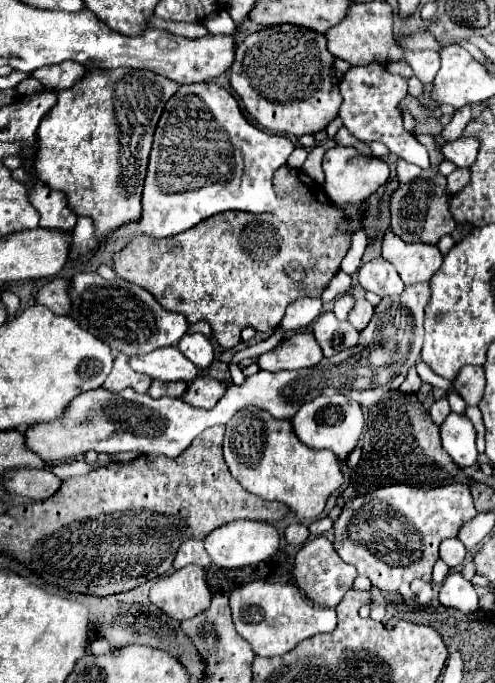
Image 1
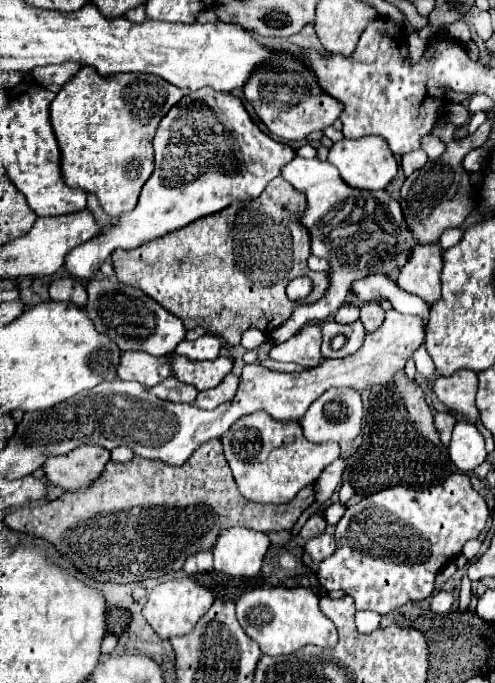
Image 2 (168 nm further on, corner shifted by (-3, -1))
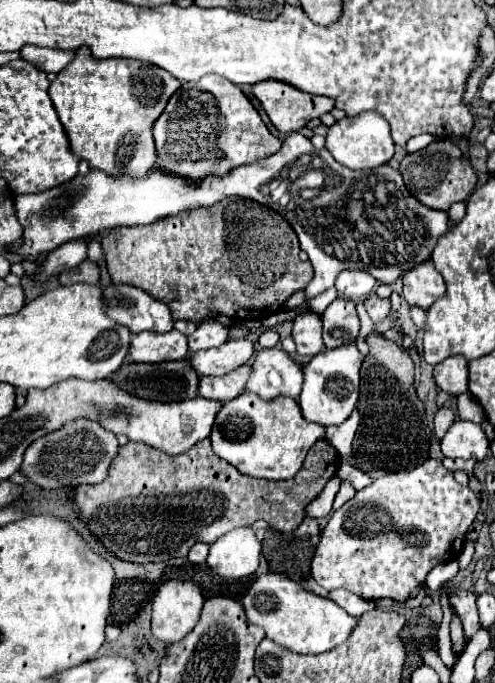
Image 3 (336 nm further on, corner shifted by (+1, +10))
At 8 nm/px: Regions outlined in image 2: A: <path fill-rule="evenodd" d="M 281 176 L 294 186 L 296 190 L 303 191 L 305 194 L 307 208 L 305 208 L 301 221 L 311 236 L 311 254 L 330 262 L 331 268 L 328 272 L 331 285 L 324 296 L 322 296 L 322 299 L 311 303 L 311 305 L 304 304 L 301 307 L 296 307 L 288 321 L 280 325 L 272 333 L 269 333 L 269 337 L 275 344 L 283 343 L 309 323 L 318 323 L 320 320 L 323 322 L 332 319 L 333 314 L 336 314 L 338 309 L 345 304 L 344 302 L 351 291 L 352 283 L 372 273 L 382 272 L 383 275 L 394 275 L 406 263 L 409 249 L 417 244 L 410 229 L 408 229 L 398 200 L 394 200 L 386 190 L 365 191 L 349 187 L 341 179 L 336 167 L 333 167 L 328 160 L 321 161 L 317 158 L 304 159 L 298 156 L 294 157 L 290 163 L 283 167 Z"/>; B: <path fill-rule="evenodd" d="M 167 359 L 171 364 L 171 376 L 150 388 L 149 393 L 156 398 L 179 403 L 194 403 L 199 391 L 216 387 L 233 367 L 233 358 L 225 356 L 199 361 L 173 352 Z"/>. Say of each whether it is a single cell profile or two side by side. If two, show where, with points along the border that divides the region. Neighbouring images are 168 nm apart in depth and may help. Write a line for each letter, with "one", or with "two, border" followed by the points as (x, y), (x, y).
A: one
B: two, border (171, 376), (173, 375), (182, 382), (191, 384), (198, 391)

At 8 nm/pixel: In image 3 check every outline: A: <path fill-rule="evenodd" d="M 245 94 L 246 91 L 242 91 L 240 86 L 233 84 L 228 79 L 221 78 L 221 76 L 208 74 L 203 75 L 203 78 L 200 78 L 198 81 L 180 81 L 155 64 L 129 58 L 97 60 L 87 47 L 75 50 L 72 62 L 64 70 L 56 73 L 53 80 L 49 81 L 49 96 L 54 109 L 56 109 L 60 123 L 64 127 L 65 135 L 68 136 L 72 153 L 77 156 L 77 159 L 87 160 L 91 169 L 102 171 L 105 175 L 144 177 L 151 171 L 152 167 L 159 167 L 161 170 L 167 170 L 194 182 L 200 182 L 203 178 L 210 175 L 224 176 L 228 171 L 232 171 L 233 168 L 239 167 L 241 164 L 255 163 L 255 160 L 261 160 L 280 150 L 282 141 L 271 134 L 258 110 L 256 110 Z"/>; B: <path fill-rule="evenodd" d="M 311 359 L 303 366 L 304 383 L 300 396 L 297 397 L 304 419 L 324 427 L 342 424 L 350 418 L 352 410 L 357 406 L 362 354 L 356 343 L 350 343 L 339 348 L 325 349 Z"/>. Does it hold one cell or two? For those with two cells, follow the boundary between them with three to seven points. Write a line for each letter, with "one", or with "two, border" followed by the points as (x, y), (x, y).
A: two, border (183, 81), (152, 124), (156, 151), (155, 166)
B: one

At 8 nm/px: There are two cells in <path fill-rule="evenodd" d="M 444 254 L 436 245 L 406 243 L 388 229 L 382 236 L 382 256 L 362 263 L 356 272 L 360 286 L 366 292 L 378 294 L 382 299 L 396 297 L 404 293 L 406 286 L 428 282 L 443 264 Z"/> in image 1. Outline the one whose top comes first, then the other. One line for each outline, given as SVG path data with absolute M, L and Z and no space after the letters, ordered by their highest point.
M388 229L382 236L382 256L385 260L390 262L394 269L397 270L397 274L401 278L401 281L405 283L405 286L412 286L422 282L428 282L433 277L433 274L439 270L441 264L443 264L444 254L442 254L436 245L430 245L425 243L406 243L401 238L398 238L396 234Z
M383 257L362 263L356 273L360 286L366 292L378 294L382 299L399 296L405 291L405 283L401 281L397 270Z

